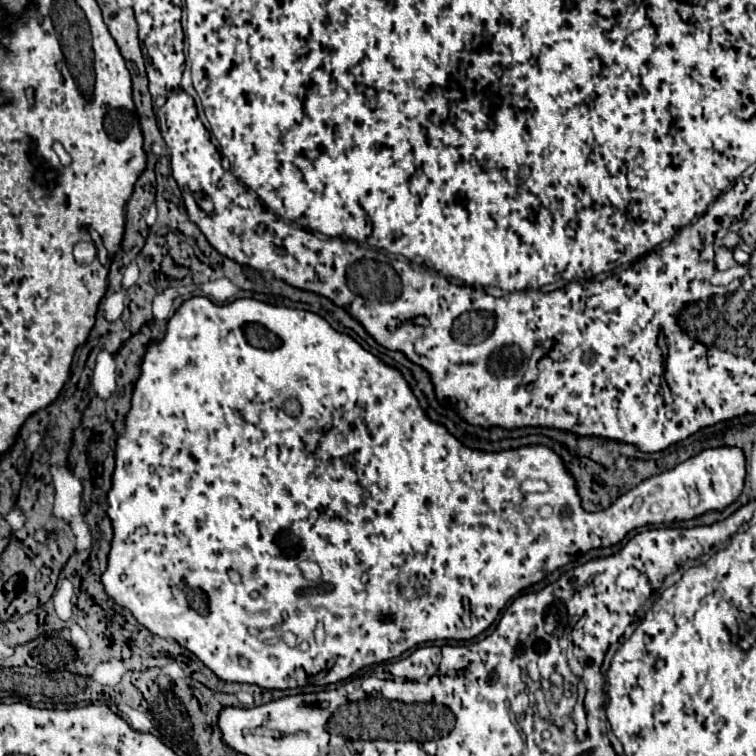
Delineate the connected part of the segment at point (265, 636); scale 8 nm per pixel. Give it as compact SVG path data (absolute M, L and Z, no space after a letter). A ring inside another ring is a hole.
M192 297L168 321L164 339L160 343L150 345L144 355L142 375L132 395L130 413L126 415L126 433L118 439L116 445L116 469L112 477L112 489L108 493L108 517L112 519L114 541L108 555L108 569L102 575L102 585L106 593L118 605L128 609L136 617L136 621L144 625L150 633L178 641L224 681L252 683L262 689L296 689L304 687L306 683L330 685L352 677L366 665L398 659L404 651L428 641L470 641L478 637L496 621L500 611L518 593L544 581L546 575L576 561L576 557L580 557L582 553L620 543L632 529L688 521L708 511L724 511L742 495L746 475L744 467L746 459L738 447L706 449L696 457L690 457L688 461L676 465L674 469L642 481L638 487L624 493L624 497L616 499L608 509L586 513L580 507L580 497L576 493L572 475L566 471L562 459L554 451L540 445L520 447L502 453L482 453L462 447L462 443L454 439L442 425L432 423L424 415L408 383L396 369L384 365L378 357L364 351L352 337L334 331L320 315L288 307L274 307L256 299L238 299L230 305L218 307L206 297ZM290 397L298 399L302 405L302 413L298 417L288 417L280 407ZM528 477L544 479L550 485L548 493L522 493L520 483ZM542 505L552 507L552 515L548 519L538 515L538 509ZM280 533L296 537L300 545L298 555L282 553L282 549L276 545ZM300 561L314 561L322 571L320 579L308 581L300 573ZM230 569L240 573L240 583L230 581ZM256 589L260 589L260 597L252 597ZM314 593L322 593L318 595L322 597L322 605L300 605L300 601L308 599ZM462 597L470 599L470 629L466 629L460 619L464 611ZM318 621L322 621L326 629L326 641L322 645L316 645L312 639L312 627L316 627ZM282 631L292 631L298 635L298 639L308 639L310 649L300 651L298 647L288 647L280 639Z

